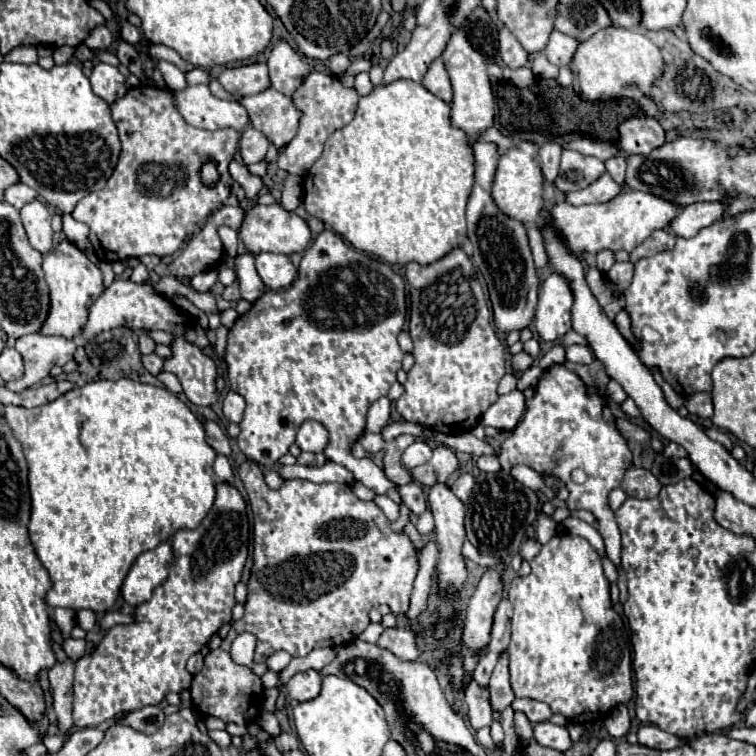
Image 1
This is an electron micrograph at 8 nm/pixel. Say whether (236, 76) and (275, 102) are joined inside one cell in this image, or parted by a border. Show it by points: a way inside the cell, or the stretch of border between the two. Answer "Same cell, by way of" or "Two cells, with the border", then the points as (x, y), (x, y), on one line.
Two cells, with the border (215, 76), (217, 81), (220, 83), (220, 86), (223, 86), (232, 96), (237, 96), (238, 98), (257, 95), (257, 93), (262, 93), (271, 86)

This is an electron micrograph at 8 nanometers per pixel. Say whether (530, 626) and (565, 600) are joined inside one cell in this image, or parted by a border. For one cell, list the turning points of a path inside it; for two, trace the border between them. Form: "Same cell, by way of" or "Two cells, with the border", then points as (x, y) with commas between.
Same cell, by way of (544, 606)

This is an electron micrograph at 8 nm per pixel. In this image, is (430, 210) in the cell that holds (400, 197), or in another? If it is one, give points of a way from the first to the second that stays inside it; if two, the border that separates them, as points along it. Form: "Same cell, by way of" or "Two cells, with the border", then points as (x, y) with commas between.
Same cell, by way of (415, 212)

